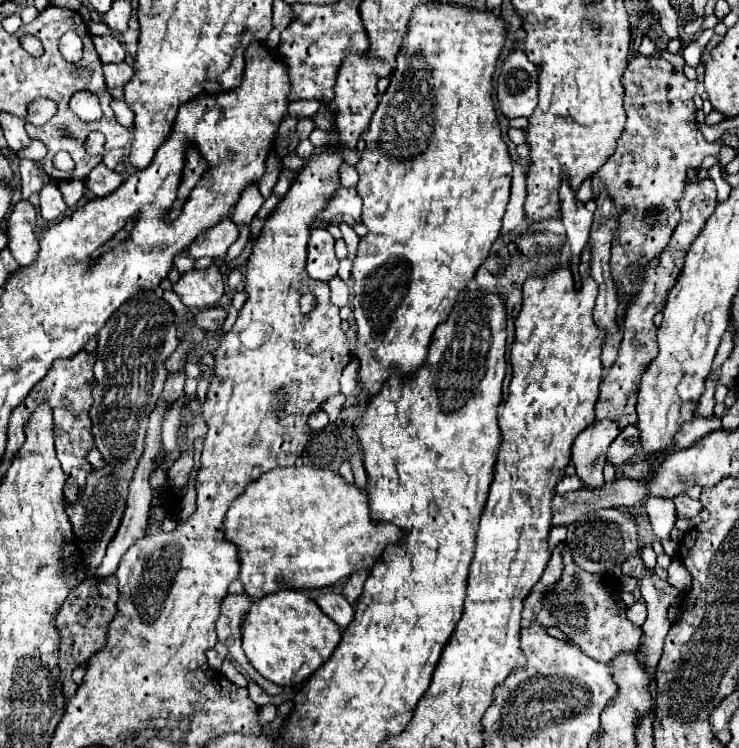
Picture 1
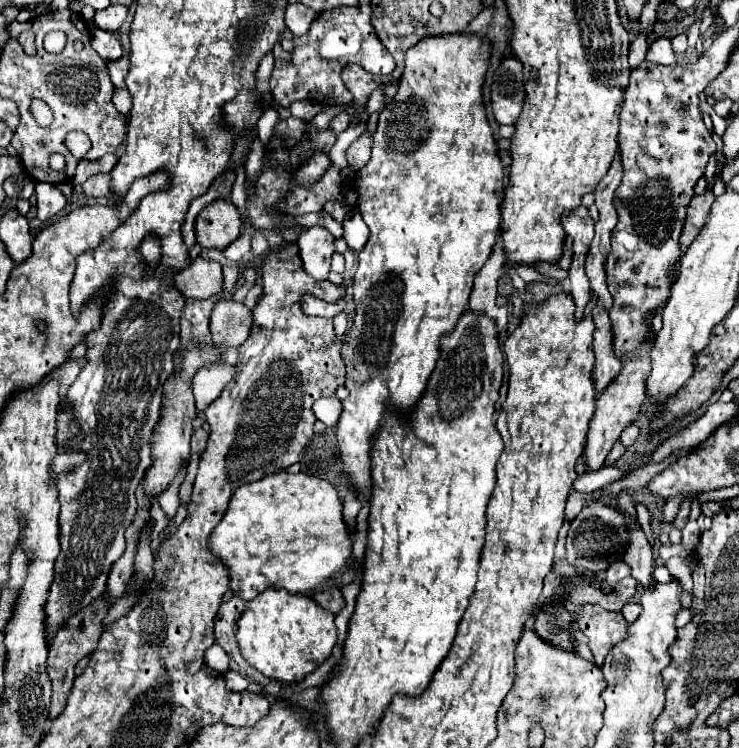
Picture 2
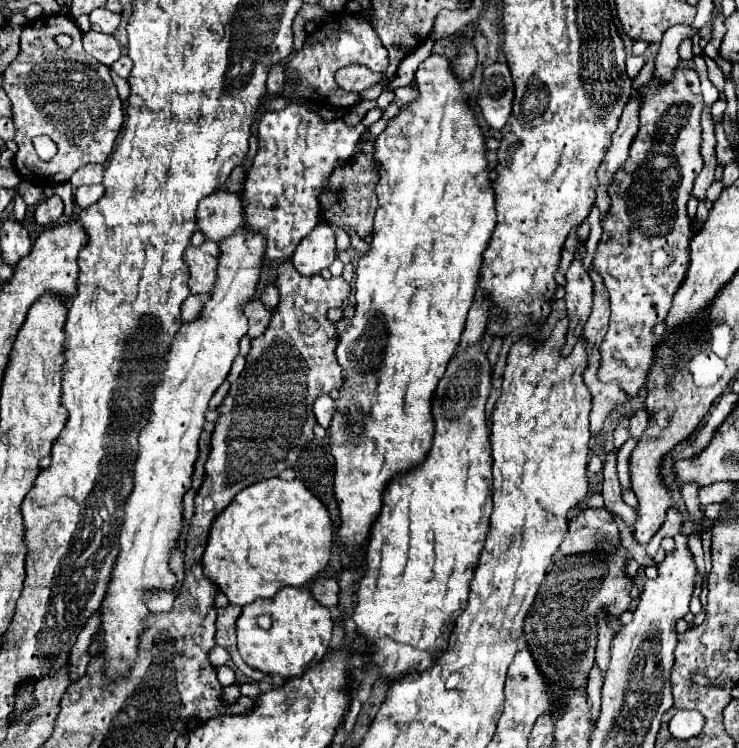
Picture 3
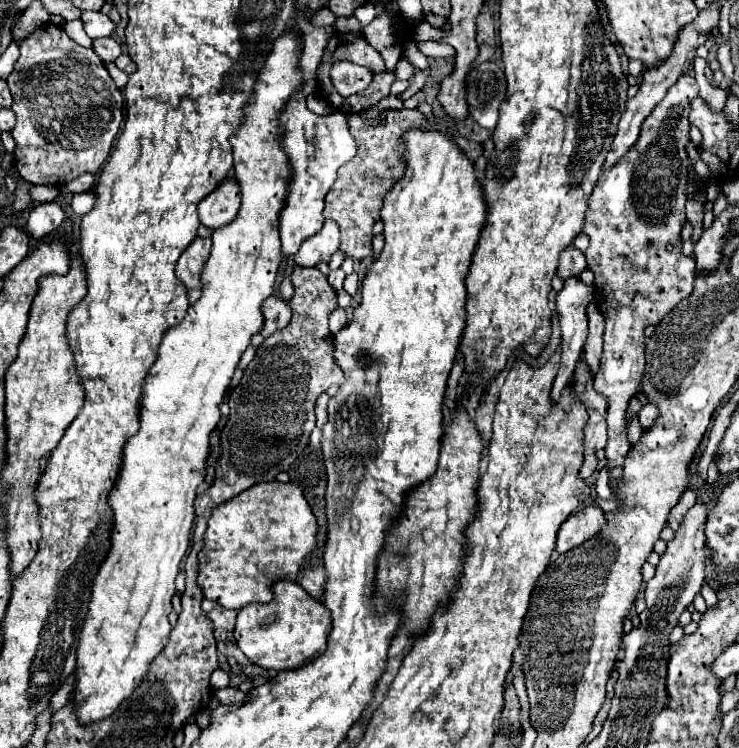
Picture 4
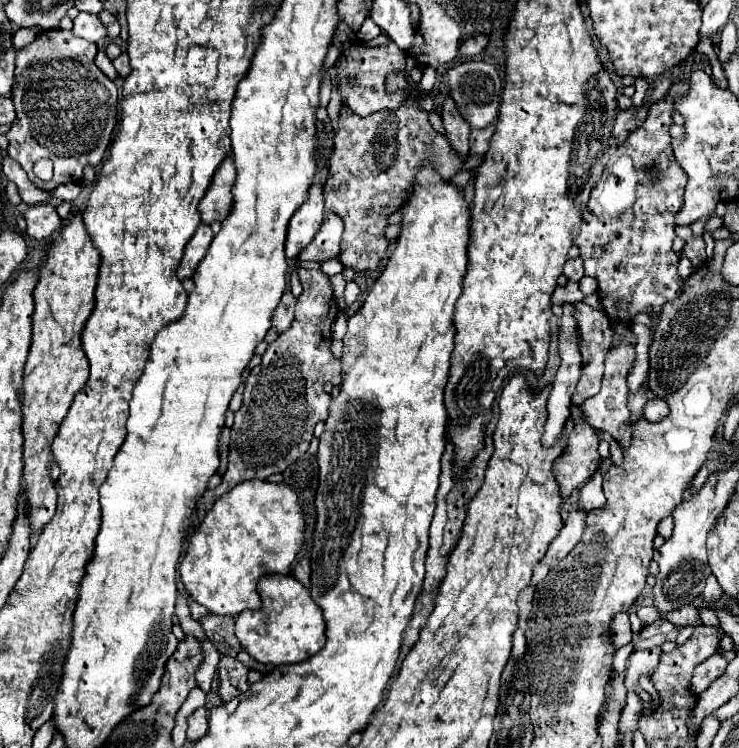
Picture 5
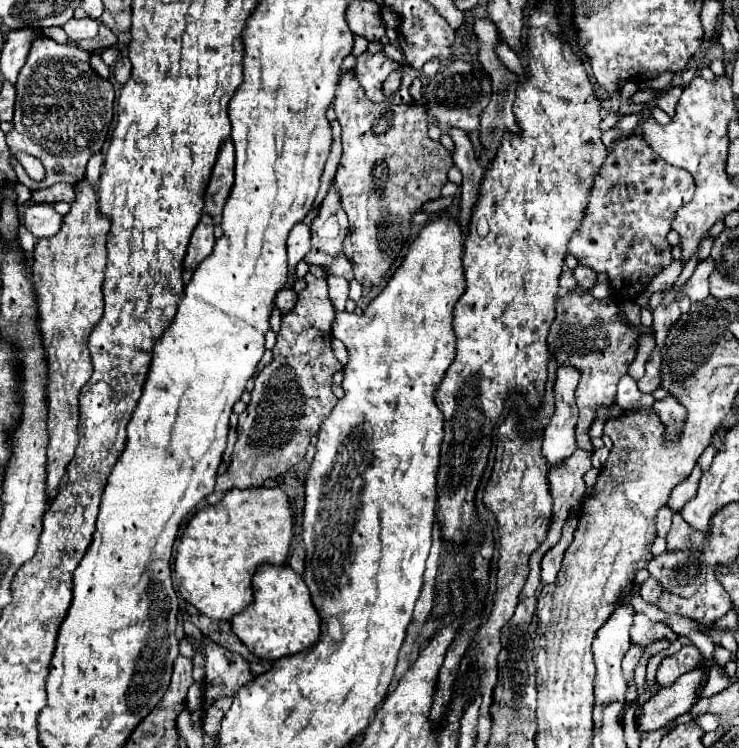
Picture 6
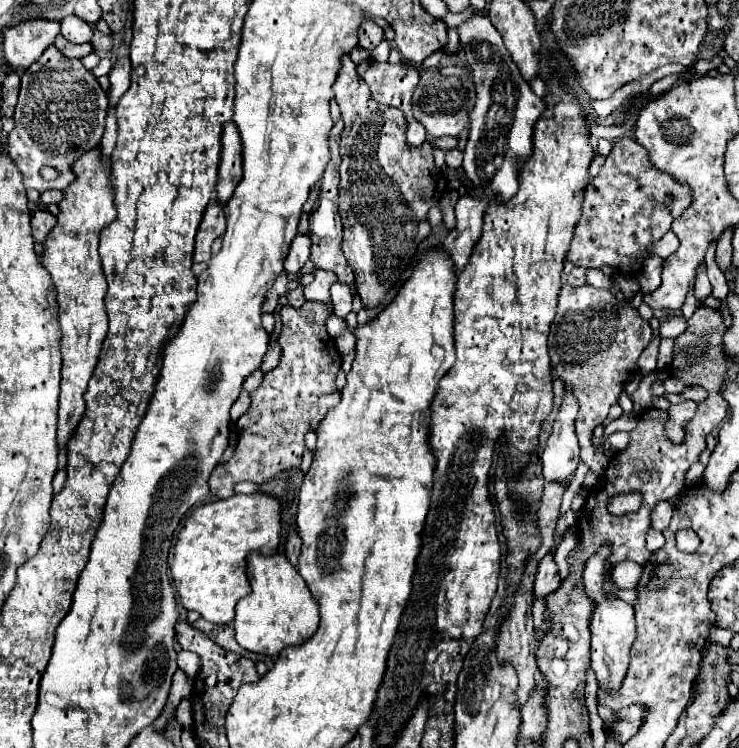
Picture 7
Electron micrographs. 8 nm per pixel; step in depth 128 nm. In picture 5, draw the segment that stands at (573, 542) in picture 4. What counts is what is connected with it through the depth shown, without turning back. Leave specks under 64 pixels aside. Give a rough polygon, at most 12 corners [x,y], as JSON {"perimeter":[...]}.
{"perimeter":[[572,510],[542,562],[556,568],[584,532],[584,510]]}

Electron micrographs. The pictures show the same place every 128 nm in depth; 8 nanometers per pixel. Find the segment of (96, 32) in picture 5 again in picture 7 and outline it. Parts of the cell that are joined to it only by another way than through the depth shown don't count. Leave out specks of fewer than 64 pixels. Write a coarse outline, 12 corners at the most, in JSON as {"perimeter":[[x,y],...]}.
{"perimeter":[[76,16],[60,22],[62,36],[72,44],[92,38],[92,28]]}

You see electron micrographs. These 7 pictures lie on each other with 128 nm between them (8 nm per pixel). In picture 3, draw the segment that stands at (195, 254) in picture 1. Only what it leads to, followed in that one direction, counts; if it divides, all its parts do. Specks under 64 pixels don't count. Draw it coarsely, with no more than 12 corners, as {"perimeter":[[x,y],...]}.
{"perimeter":[[218,190],[200,200],[198,230],[220,242],[244,224],[242,200]]}

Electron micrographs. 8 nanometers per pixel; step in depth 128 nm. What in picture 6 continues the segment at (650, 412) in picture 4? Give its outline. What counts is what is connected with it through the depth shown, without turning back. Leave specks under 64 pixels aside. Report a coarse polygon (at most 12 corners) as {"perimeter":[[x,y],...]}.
{"perimeter":[[674,396],[654,404],[666,432],[684,430],[686,408]]}

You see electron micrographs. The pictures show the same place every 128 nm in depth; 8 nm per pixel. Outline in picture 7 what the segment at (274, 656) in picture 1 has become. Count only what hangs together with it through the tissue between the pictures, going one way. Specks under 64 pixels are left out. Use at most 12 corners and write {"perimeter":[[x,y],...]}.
{"perimeter":[[254,550],[236,640],[276,656],[316,632],[318,602],[280,550]]}

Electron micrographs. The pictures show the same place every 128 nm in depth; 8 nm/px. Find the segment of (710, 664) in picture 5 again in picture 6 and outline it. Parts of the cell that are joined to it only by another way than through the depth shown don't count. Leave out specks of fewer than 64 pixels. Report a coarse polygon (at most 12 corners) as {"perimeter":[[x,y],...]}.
{"perimeter":[[694,668],[642,704],[636,728],[652,732],[696,704]]}

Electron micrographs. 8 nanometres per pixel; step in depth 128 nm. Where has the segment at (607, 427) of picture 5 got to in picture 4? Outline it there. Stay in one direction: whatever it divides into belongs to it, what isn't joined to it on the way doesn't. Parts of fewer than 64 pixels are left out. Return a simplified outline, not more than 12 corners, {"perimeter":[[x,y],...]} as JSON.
{"perimeter":[[680,76],[616,166],[582,232],[606,318],[594,390],[606,468],[626,410],[644,328],[692,292],[682,256],[688,112]]}

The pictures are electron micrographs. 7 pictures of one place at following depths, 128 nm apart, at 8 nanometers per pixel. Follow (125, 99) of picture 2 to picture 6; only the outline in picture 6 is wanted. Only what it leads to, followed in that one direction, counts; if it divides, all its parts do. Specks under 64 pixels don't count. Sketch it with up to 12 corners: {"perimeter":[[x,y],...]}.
{"perimeter":[[98,52],[90,54],[90,66],[104,78],[110,68],[102,62]]}

